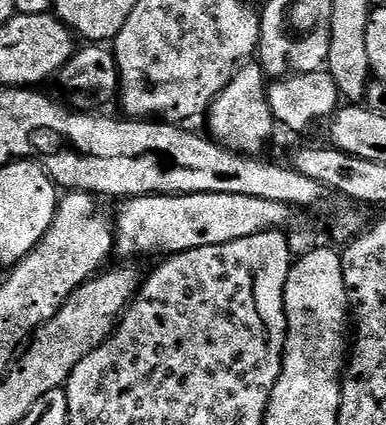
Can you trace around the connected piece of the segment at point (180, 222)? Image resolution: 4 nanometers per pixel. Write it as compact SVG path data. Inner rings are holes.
M154 193L151 197L131 197L120 202L121 210L115 216L115 253L121 257L149 257L152 253L172 255L195 251L199 247L215 247L235 243L259 235L268 229L284 230L294 210L271 199L255 199L255 195L219 195L218 193L180 193L177 197L164 197Z

